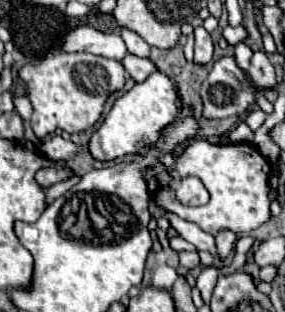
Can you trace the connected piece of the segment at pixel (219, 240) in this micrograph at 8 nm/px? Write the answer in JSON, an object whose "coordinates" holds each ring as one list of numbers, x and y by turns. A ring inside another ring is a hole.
{"coordinates":[[221,231,217,237,215,237,215,245,217,245,217,255,219,255,219,259,221,261,225,261,227,259,227,255,231,253,231,249,233,249,233,245,235,245,235,233,231,233,231,231]]}

